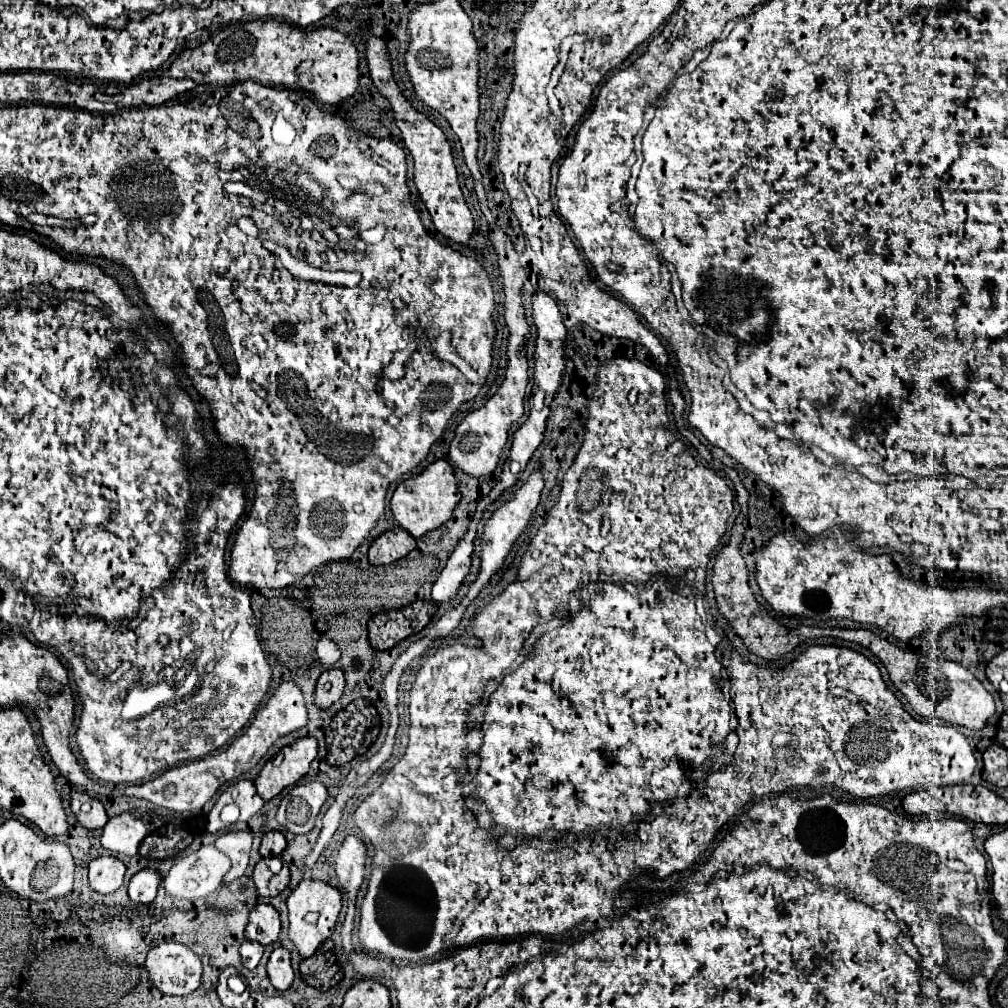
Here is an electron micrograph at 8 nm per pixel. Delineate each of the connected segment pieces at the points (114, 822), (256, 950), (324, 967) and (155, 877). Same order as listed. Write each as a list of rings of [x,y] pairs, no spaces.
[[[121,813],[111,817],[103,827],[101,845],[111,855],[135,855],[145,835],[147,835],[147,829],[143,821],[135,819],[131,813]]]
[[[245,941],[245,943],[241,943],[239,953],[241,953],[243,967],[255,969],[259,959],[261,959],[261,955],[263,955],[263,945],[261,943],[253,943],[253,941]]]
[[[327,939],[321,949],[311,955],[309,959],[303,959],[301,961],[301,967],[299,967],[299,973],[301,973],[301,979],[303,983],[319,989],[319,991],[327,991],[331,987],[335,987],[343,973],[337,965],[337,959],[333,953],[334,945],[330,939]]]
[[[143,869],[137,875],[133,875],[129,881],[131,901],[139,903],[139,905],[149,905],[155,899],[159,881],[161,881],[161,875],[157,871],[151,871],[151,869],[147,869],[147,871]]]

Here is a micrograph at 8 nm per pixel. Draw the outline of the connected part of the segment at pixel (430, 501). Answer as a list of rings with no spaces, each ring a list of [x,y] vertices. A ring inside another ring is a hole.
[[[437,459],[435,463],[427,465],[421,473],[417,473],[411,479],[405,479],[401,485],[397,485],[397,489],[391,497],[391,513],[405,531],[409,531],[415,539],[419,539],[427,531],[433,531],[433,529],[441,527],[445,521],[449,521],[459,499],[461,499],[461,493],[457,489],[457,479],[453,475],[453,467],[445,459]]]

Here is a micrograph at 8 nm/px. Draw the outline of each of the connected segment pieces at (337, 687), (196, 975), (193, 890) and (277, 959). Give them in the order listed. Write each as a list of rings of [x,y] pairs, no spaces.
[[[327,669],[321,673],[315,687],[315,705],[319,709],[329,709],[343,693],[345,675],[341,669]]]
[[[161,943],[147,953],[145,971],[165,995],[189,995],[201,985],[201,959],[181,943]]]
[[[205,845],[179,859],[167,873],[163,887],[169,895],[179,899],[201,899],[211,895],[219,885],[221,877],[229,871],[231,863],[213,845]]]
[[[277,947],[269,961],[267,961],[267,975],[275,989],[285,991],[293,983],[293,969],[291,969],[291,955],[285,947]]]

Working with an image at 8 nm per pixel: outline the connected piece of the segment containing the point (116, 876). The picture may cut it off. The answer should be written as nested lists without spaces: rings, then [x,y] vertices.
[[[97,857],[89,863],[89,885],[97,893],[113,893],[121,887],[125,865],[117,857]]]

